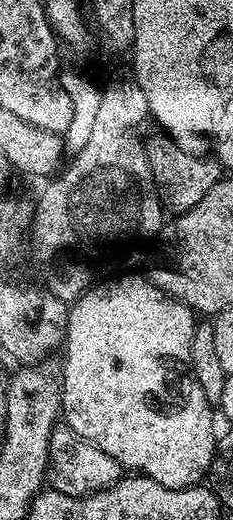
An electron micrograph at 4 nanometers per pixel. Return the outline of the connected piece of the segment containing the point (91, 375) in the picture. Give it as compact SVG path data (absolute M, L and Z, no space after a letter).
M148 278L141 279L117 279L114 283L105 283L102 287L94 286L85 292L69 307L69 324L66 329L66 337L63 344L65 351L65 372L59 375L61 384L61 411L64 422L79 437L83 437L88 443L94 443L107 457L120 463L122 468L140 473L144 478L154 479L159 485L167 489L183 489L184 487L196 487L206 478L209 467L213 464L213 449L215 446L215 434L213 435L213 415L211 405L199 389L199 381L195 381L195 373L191 365L191 337L195 326L195 315L185 304L173 299L160 291Z

